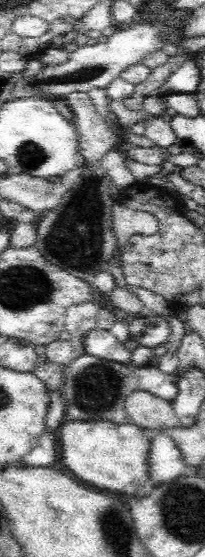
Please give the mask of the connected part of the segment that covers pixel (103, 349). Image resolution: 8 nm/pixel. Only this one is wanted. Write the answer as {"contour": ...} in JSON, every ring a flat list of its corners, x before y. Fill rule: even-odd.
{"contour":[[105,329,89,330,83,340,83,347,85,347,85,354,108,361,128,364,132,356,131,350,117,340,113,332]]}

